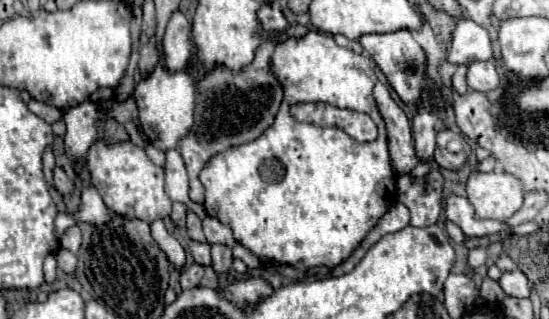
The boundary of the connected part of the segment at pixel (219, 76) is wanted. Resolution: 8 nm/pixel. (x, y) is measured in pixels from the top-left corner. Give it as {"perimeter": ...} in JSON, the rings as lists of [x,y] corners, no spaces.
{"perimeter":[[[266,42],[264,46],[260,46],[254,62],[244,66],[244,70],[240,70],[238,74],[218,68],[198,82],[194,126],[188,136],[180,140],[180,154],[188,170],[192,202],[204,202],[204,186],[200,184],[198,174],[210,160],[210,156],[230,146],[238,146],[258,138],[274,122],[274,116],[282,102],[282,86],[270,70],[270,54],[274,46],[274,42]]]}

